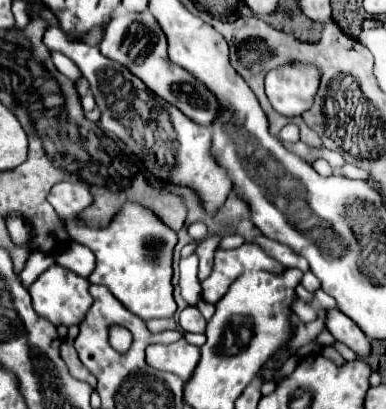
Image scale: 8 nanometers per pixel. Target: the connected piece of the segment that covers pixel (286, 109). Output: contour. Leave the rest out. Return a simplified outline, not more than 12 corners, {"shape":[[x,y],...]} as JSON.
{"shape":[[288,62],[266,74],[266,96],[284,116],[310,110],[320,68]]}

